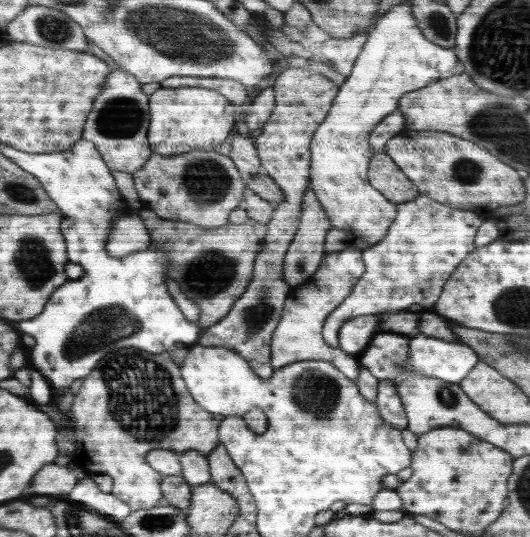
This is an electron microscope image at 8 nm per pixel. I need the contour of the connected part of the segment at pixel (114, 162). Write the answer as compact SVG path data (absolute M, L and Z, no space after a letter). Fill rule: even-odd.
M117 64L105 81L103 91L83 127L82 138L95 144L107 166L112 170L133 174L146 165L147 159L153 153L147 139L150 128L150 119L148 119L150 96L141 91L142 84L136 76Z

